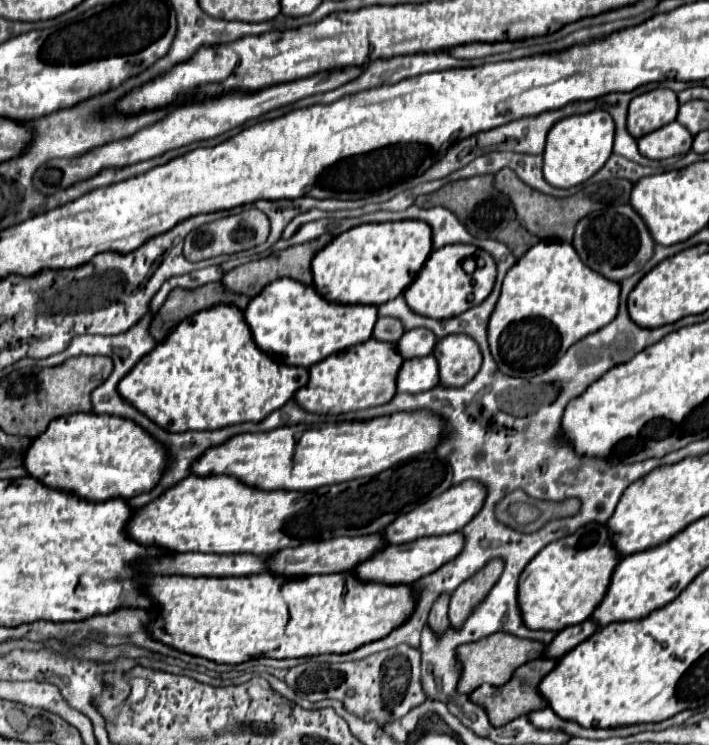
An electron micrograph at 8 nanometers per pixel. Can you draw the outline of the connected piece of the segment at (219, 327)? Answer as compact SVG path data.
M216 305L216 307L212 307L212 309L200 311L200 313L192 315L192 317L188 317L188 319L184 319L184 321L168 335L166 341L158 343L148 355L144 355L144 357L136 363L136 367L120 381L118 391L120 391L120 395L122 395L128 403L132 403L140 413L152 417L154 423L158 423L160 427L164 427L164 429L168 429L168 431L172 431L172 433L178 433L178 431L216 431L216 429L222 429L222 427L228 427L228 425L238 425L238 423L248 423L248 421L260 423L260 421L264 421L272 411L284 407L284 405L294 397L294 393L296 393L298 389L302 389L306 383L308 383L308 371L306 371L304 367L292 367L292 365L278 363L278 361L274 361L272 357L268 357L264 351L260 351L260 347L258 347L258 345L254 343L254 339L252 339L252 333L250 333L250 329L248 329L248 323L244 321L244 311L242 311L242 309L236 309L236 307L230 307L230 305Z

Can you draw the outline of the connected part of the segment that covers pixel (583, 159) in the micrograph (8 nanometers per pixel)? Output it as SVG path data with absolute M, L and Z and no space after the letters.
M596 109L584 115L560 119L548 133L544 151L544 179L550 185L562 189L580 185L604 167L604 163L612 155L612 145L614 145L614 121L606 111Z

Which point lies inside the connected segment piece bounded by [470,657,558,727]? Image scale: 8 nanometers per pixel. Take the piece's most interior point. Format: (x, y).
(520, 695)

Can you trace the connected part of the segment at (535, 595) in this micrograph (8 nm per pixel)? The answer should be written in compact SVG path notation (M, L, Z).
M588 523L580 527L576 533L566 535L550 545L546 545L522 571L518 581L518 603L522 609L522 619L530 629L546 629L560 631L570 625L578 625L592 617L592 609L600 605L604 593L608 591L608 581L612 581L612 569L622 561L622 555L616 551L612 533L606 523Z

